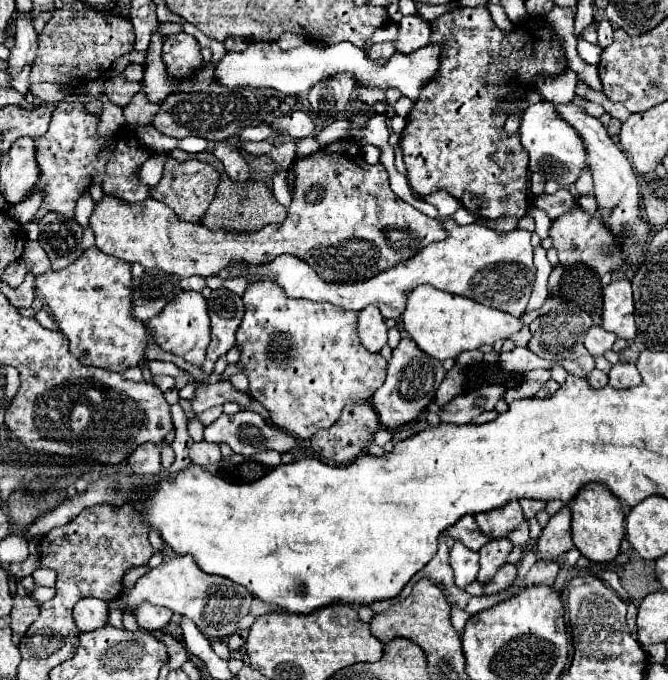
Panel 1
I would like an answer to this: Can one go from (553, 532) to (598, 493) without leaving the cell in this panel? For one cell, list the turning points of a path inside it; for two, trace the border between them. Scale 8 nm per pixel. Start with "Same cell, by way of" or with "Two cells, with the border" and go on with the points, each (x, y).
Two cells, with the border (567, 505), (571, 509), (572, 514), (571, 530), (574, 547)

